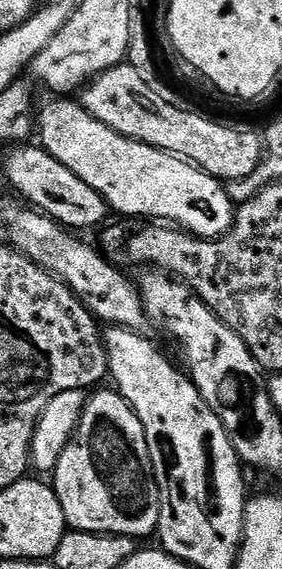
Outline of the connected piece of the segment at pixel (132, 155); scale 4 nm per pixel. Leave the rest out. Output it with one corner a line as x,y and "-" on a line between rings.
54,96
51,99
51,102
43,104
42,111
37,111
37,141
47,154
60,160
68,172
76,172
76,176
80,176
88,188
98,192
111,211
119,210
122,214
142,218
138,220
161,220
188,234
194,234
197,238
221,238
230,231
230,225
236,217
236,206
230,201
225,185
219,179
205,174
185,158
178,158
166,150
157,150
143,142
120,136
112,128
98,122
96,116
92,116
77,101
69,102
69,97

